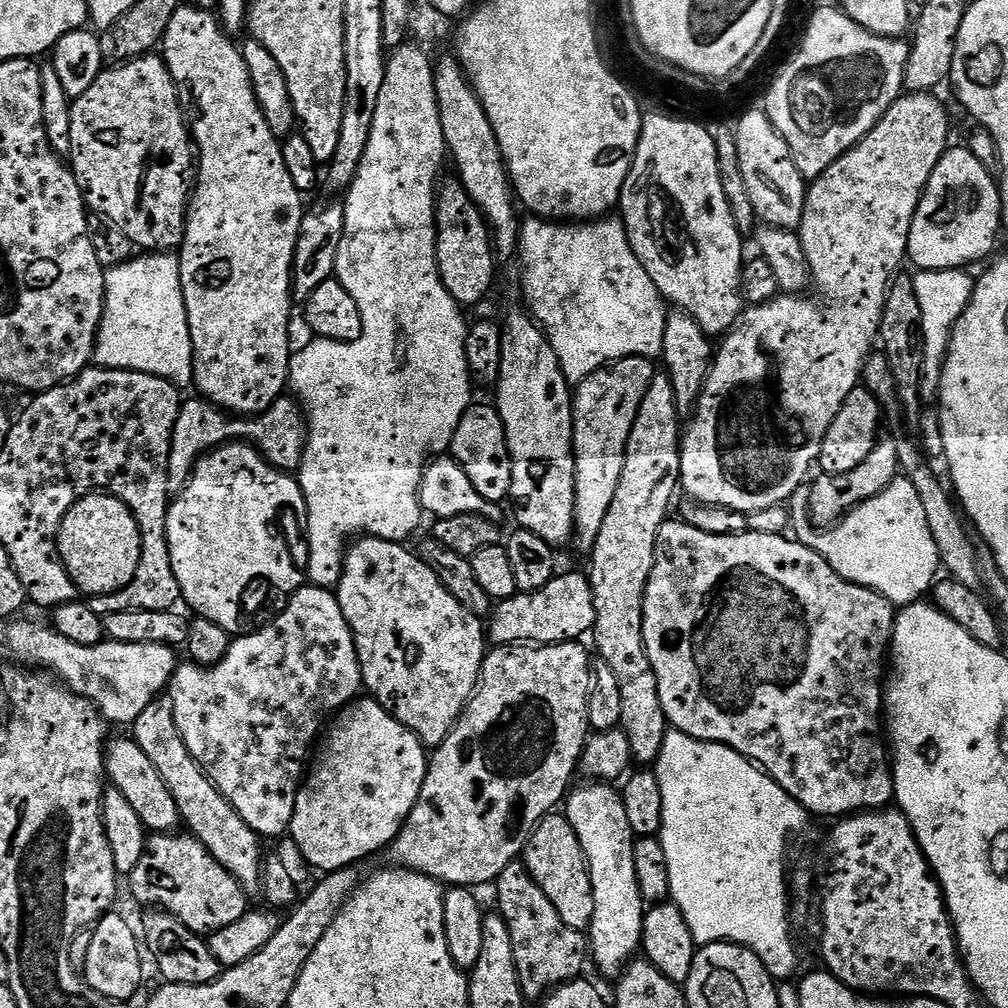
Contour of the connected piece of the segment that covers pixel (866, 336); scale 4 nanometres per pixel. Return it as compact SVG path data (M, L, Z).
M927 92L901 95L900 99L895 100L888 107L886 114L874 126L874 130L870 130L870 134L862 137L849 152L843 152L817 180L807 185L808 197L798 235L806 250L808 265L812 268L812 284L824 295L824 301L804 300L808 298L800 294L780 294L765 304L745 307L734 327L719 341L714 352L712 367L708 370L708 380L704 383L704 391L694 405L694 415L691 417L693 420L689 424L687 421L680 442L679 487L688 495L685 497L689 501L753 514L752 512L764 512L767 508L776 508L783 500L784 503L791 501L792 497L805 487L804 479L807 478L808 471L819 461L822 442L834 418L842 410L846 397L861 383L864 364L869 356L873 355L872 343L874 345L877 343L880 334L882 310L888 286L901 271L900 263L905 263L908 255L908 235L914 214L918 210L918 202L922 198L930 174L934 174L934 166L938 166L938 162L950 144L948 112L944 109L943 102L935 100L934 97L935 95Z

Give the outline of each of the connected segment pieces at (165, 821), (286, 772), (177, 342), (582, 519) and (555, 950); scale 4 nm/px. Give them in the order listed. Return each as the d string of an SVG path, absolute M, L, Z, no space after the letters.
M112 738L107 741L104 750L104 775L107 783L119 792L122 798L126 798L126 802L130 802L134 814L138 814L138 818L149 833L175 833L181 827L182 821L174 796L170 794L170 790L166 790L166 784L162 782L162 776L158 774L158 770L154 770L154 762L150 762L150 758L142 754L135 739L127 739Z
M301 586L298 591L287 597L285 604L288 605L277 616L273 615L263 628L259 628L256 632L250 632L247 636L235 637L226 650L226 654L211 668L201 668L199 664L191 662L181 663L175 674L172 675L170 685L174 718L178 730L182 734L182 742L186 742L186 750L190 750L190 754L198 762L200 769L208 775L213 786L223 794L226 802L230 802L230 806L234 806L234 810L238 810L242 822L246 822L246 826L250 826L250 830L257 832L261 838L280 836L283 832L285 835L291 829L296 795L300 792L300 785L306 776L306 765L309 763L310 753L318 740L316 731L320 727L323 729L339 713L341 708L351 704L362 692L360 659L356 653L356 639L352 636L350 626L342 614L342 606L336 598L335 591L315 586Z
M171 251L140 254L105 271L104 313L96 331L94 360L102 368L125 368L131 372L154 374L177 386L192 384L192 335L182 290L179 255Z
M627 356L575 385L572 398L572 453L576 459L574 545L584 554L591 553L594 542L598 542L598 530L602 530L602 521L618 491L618 478L622 478L626 446L634 418L638 418L638 406L642 406L650 382L658 375L658 368L652 364L655 363L646 356Z
M523 863L506 866L494 881L496 900L500 903L499 915L504 917L510 930L510 942L514 945L514 966L518 970L520 991L529 1001L543 1001L544 997L561 984L577 979L589 959L590 944L584 932L574 930L558 918L554 902L542 894L538 882L528 874Z

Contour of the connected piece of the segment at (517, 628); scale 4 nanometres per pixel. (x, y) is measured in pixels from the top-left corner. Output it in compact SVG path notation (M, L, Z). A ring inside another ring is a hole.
M564 572L537 592L521 592L509 600L499 601L492 609L486 636L496 646L543 646L579 641L596 626L594 594L587 575ZM492 623L492 625L490 624Z

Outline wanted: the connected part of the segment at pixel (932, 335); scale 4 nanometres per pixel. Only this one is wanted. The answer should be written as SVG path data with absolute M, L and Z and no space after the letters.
M941 268L935 272L920 270L915 273L914 279L918 290L918 302L922 305L922 322L924 323L924 369L922 370L922 386L920 387L921 401L935 401L939 397L940 371L944 369L944 359L948 353L948 344L952 341L952 328L966 310L966 306L972 297L974 280L973 277L968 277L966 273L967 271L954 268Z

